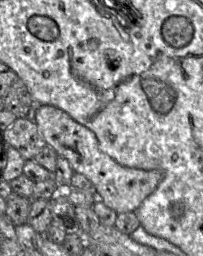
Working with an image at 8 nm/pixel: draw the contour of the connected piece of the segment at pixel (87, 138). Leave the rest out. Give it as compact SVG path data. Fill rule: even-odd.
M40 106L36 110L34 122L46 146L54 149L59 157L66 159L74 173L89 179L95 186L98 200L117 214L135 212L163 180L163 172L160 170L141 170L118 164L99 148L97 137L90 129L57 107Z

